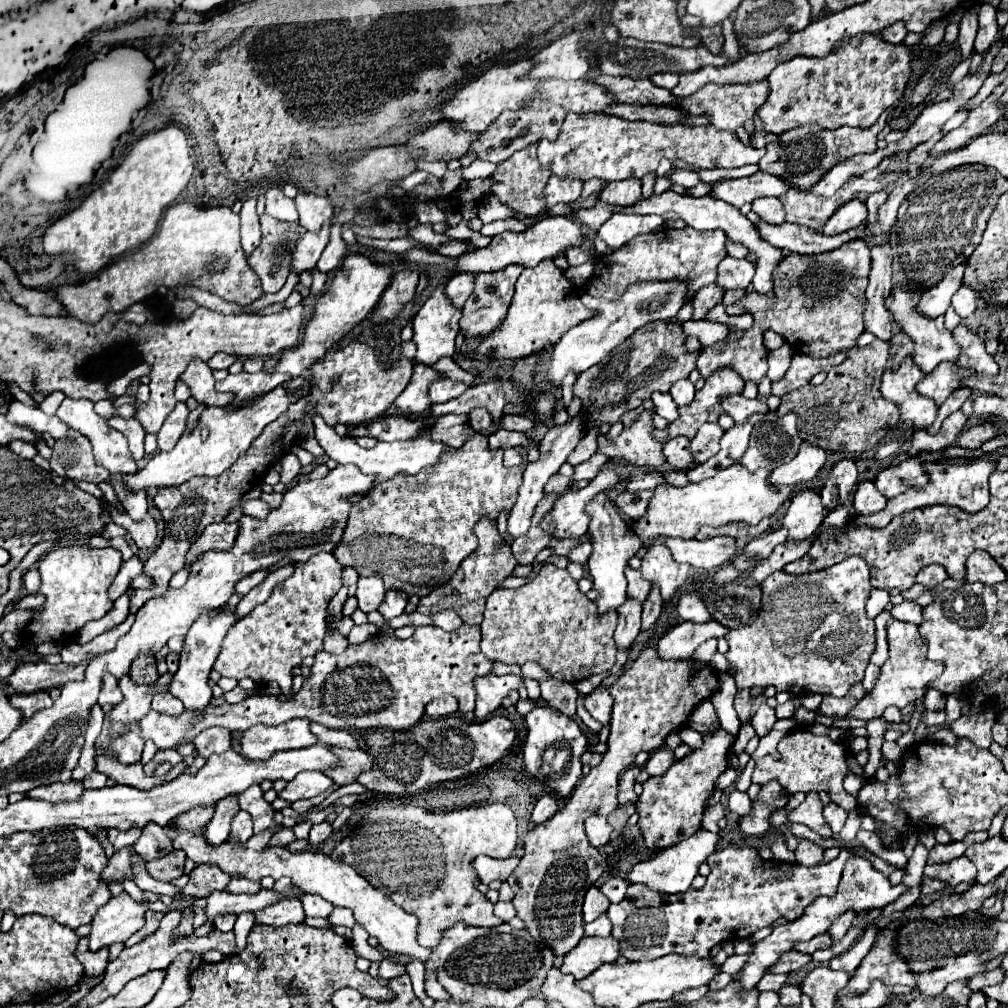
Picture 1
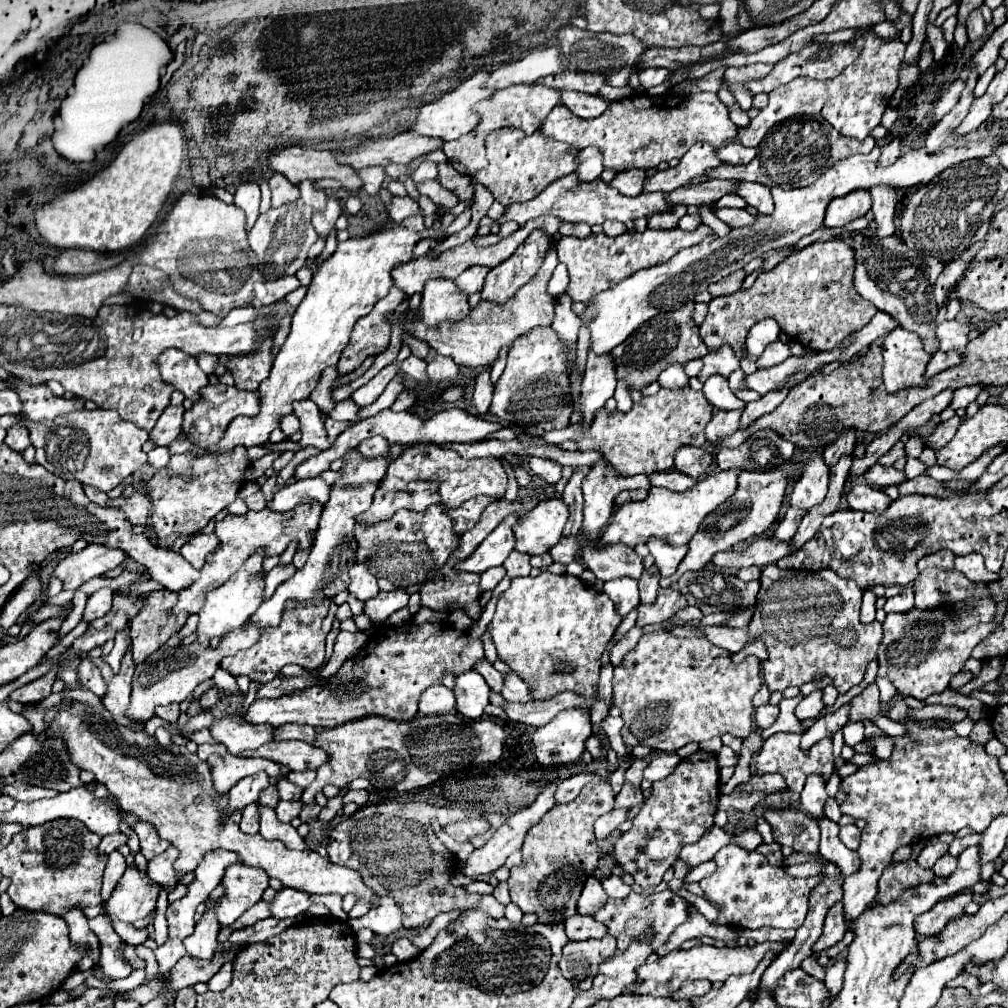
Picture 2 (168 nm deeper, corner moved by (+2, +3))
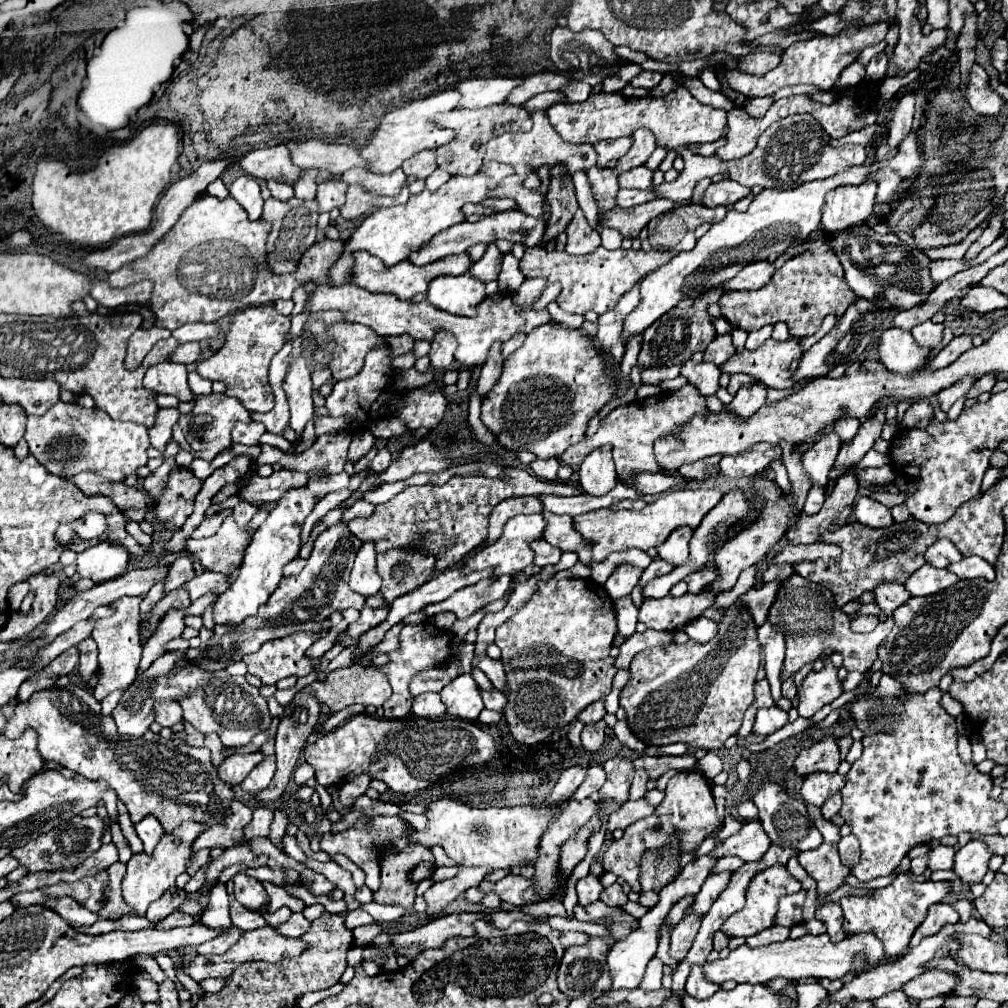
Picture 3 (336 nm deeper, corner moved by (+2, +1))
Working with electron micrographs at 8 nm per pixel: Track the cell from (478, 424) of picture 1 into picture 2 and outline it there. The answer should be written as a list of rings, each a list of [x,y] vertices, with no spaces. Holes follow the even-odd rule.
[[[484,369],[478,375],[476,389],[474,389],[474,405],[476,405],[480,415],[488,413],[488,407],[490,407],[490,401],[492,401],[492,393],[494,393],[494,385],[490,381],[490,369]]]

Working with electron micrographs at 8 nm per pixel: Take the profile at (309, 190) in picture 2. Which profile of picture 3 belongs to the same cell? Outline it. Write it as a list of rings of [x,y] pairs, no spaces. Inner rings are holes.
[[[308,169],[300,179],[298,183],[294,185],[294,191],[296,191],[296,197],[298,199],[314,199],[316,197],[316,175],[318,171],[316,169]]]

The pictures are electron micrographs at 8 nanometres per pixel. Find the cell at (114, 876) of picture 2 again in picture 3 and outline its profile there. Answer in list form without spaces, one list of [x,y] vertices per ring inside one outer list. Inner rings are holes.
[[[134,955],[132,959],[134,959],[136,965],[140,965],[156,983],[162,983],[162,981],[166,979],[166,975],[164,975],[164,971],[160,969],[160,965],[156,963],[156,959],[152,959],[152,957],[148,957],[148,955]]]

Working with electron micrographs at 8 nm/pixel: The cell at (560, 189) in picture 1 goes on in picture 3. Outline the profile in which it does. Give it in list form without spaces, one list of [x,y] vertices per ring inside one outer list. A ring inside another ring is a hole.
[[[620,137],[614,141],[600,141],[594,145],[598,155],[598,167],[608,167],[608,161],[620,159],[632,145],[632,137]]]

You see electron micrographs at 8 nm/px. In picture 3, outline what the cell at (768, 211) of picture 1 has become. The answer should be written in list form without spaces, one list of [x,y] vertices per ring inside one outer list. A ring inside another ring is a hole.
[[[722,179],[718,183],[712,183],[704,193],[704,205],[706,207],[718,207],[718,205],[730,205],[736,203],[752,193],[750,187],[742,187],[740,183],[732,179]]]

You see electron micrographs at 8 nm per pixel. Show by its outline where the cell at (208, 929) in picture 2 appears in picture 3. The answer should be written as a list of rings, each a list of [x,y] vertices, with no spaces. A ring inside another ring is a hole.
[[[216,883],[210,889],[210,901],[206,905],[206,911],[202,913],[202,925],[204,927],[212,927],[214,931],[228,929],[232,925],[228,893],[226,893],[226,885],[224,883]]]

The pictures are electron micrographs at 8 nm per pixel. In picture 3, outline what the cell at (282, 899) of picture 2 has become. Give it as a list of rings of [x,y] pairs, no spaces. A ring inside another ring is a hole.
[[[238,901],[230,903],[230,917],[232,917],[232,923],[238,925],[240,929],[248,931],[248,929],[258,929],[258,927],[266,927],[268,921],[264,919],[262,913],[256,913],[256,911],[248,911],[244,909]]]

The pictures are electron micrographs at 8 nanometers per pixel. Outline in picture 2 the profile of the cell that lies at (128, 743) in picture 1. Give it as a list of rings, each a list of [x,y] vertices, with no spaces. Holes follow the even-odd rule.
[[[128,645],[126,657],[122,661],[120,673],[112,673],[108,663],[100,665],[102,677],[106,681],[106,695],[102,697],[104,707],[112,713],[114,721],[118,725],[124,725],[128,729],[144,729],[144,725],[132,725],[132,721],[128,721],[128,717],[124,717],[124,709],[128,707],[128,697],[130,697],[130,681],[132,681],[132,673],[134,673],[134,661],[132,661],[132,651]]]

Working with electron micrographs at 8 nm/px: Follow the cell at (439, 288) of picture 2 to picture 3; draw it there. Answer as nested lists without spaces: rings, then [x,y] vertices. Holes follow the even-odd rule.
[[[470,273],[452,277],[442,275],[432,279],[428,285],[426,301],[446,313],[462,315],[462,317],[474,317],[476,305],[486,297],[484,283],[474,279]]]

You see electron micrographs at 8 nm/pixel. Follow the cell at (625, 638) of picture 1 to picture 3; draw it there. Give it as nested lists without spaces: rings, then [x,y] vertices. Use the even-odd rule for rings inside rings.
[[[618,567],[612,577],[608,577],[608,581],[604,583],[604,589],[608,591],[608,595],[616,601],[622,599],[626,595],[632,593],[632,589],[638,585],[642,571],[636,567]]]

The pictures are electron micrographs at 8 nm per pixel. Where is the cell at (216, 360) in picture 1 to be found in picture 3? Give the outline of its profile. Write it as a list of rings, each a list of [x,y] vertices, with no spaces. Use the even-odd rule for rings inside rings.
[[[182,343],[174,355],[172,355],[172,361],[178,361],[178,363],[198,363],[202,361],[202,351],[200,351],[200,343]]]

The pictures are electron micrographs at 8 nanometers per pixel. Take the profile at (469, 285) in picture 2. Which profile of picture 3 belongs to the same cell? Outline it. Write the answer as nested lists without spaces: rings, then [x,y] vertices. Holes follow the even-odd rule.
[[[490,243],[484,257],[470,267],[470,273],[472,273],[472,277],[482,279],[482,283],[490,283],[490,281],[498,279],[500,265],[502,265],[502,253],[498,251],[498,247],[494,243]]]

